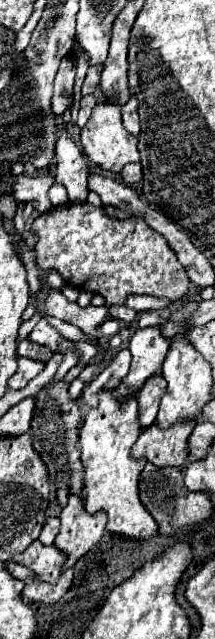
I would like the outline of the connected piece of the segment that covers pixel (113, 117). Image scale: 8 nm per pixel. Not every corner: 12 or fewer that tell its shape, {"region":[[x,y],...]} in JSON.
{"region":[[97,104],[81,130],[85,156],[121,172],[139,162],[117,104]]}

